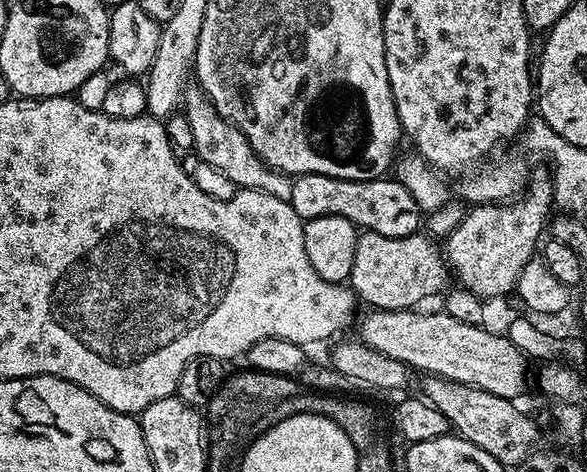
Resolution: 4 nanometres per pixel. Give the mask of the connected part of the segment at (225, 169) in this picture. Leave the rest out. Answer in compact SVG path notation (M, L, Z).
M187 95L184 100L186 120L190 123L190 140L194 143L194 152L210 168L215 168L220 175L231 180L235 189L251 188L264 194L272 194L276 198L289 199L291 177L285 172L269 167L265 160L255 152L254 148L244 138L237 126L228 121L214 109L213 104L205 95Z

